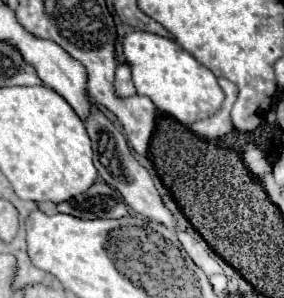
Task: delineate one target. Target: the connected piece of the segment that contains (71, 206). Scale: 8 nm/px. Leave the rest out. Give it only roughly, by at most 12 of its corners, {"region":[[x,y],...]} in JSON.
{"region":[[106,183],[60,203],[80,219],[128,215],[122,195]]}

